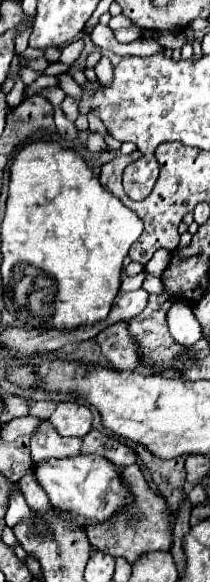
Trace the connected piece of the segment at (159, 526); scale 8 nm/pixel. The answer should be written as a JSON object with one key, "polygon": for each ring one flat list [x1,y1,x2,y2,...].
{"polygon":[[138,464,122,468,120,474,126,480,126,484,130,486,134,498,126,512,110,518,106,522,86,522,86,534,88,534,90,544,98,550,104,550,106,554,110,554,114,558,124,556,130,564,134,564,140,556,144,556,152,550,168,552,172,548,172,528,170,528,170,510,168,510,166,500,148,488]]}

